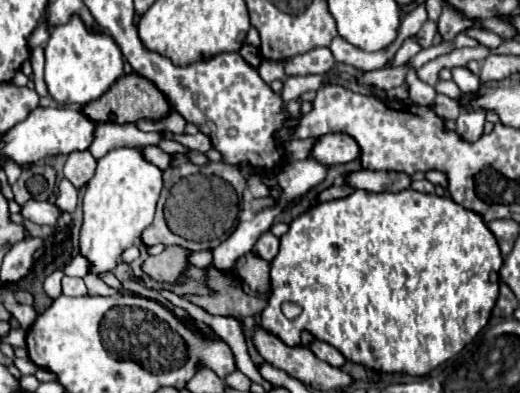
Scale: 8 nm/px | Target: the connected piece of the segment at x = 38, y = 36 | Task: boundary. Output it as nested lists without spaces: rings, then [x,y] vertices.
[[[43,19],[38,27],[33,31],[32,35],[28,39],[31,48],[38,46],[45,46],[50,37],[50,30],[48,28],[47,22]]]

